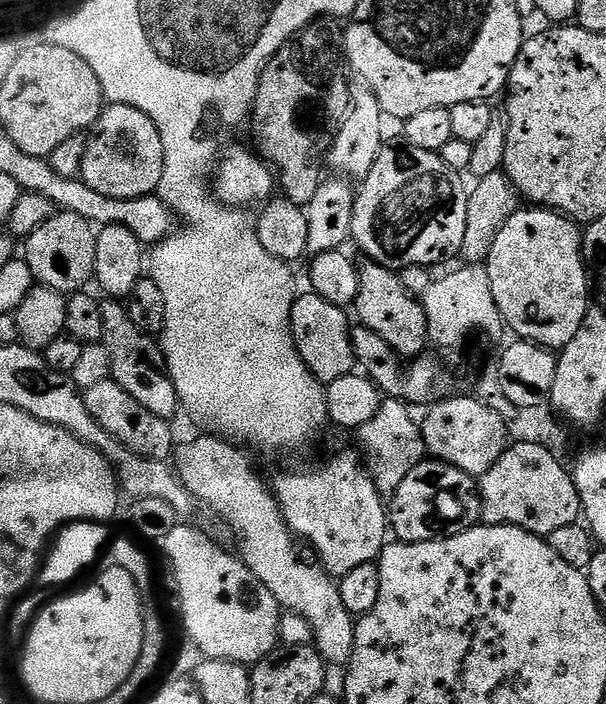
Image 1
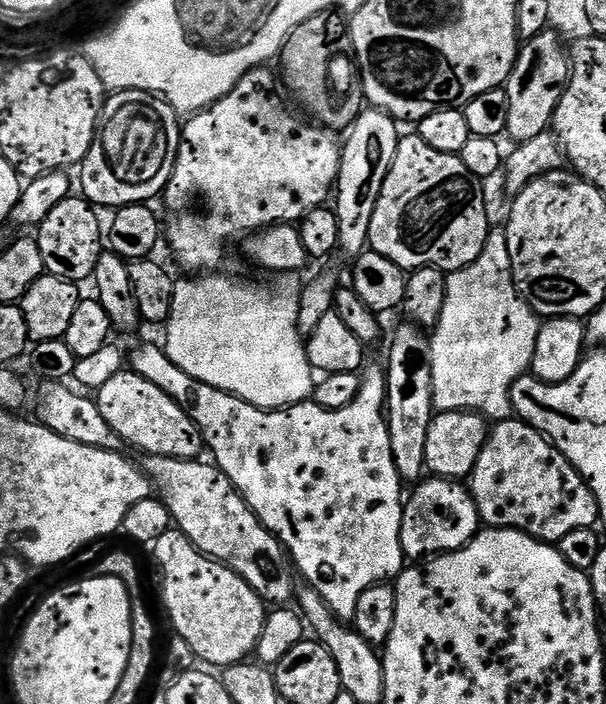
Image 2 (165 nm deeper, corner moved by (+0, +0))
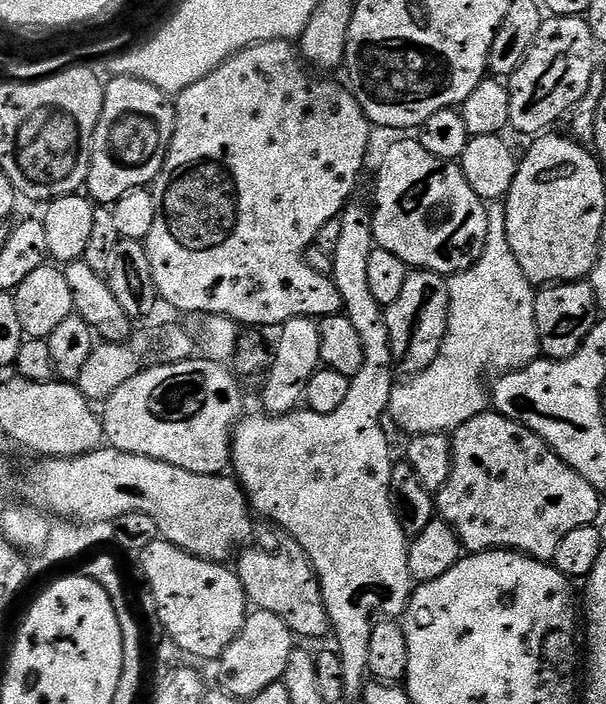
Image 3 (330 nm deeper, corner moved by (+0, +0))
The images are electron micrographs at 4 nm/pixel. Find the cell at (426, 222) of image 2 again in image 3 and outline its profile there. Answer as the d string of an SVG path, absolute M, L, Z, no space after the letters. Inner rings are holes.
M416 138L400 140L397 144L392 144L385 150L384 157L380 160L380 173L376 176L376 208L374 204L371 209L372 238L375 247L394 254L394 258L402 258L402 262L407 264L409 269L424 269L440 273L445 278L451 278L456 273L464 272L466 269L474 267L476 260L483 254L484 247L487 244L487 212L485 201L481 200L478 194L474 194L470 182L466 182L466 174L460 169L457 161L443 160L434 154L430 154L430 150L423 148L419 139Z

